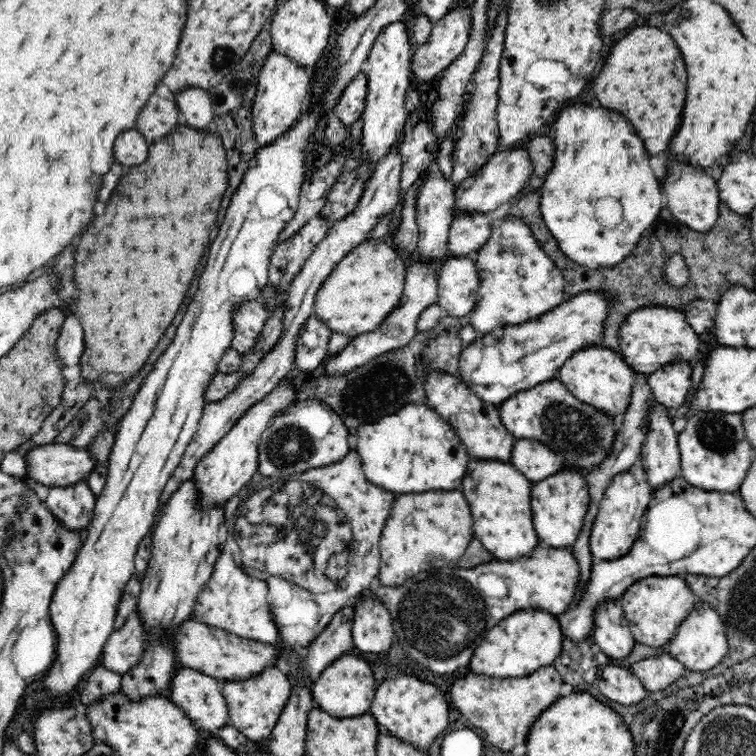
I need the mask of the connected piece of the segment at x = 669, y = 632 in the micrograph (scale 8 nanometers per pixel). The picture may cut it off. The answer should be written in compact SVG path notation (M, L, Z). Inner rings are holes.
M652 575L638 580L622 594L619 601L630 625L632 635L637 643L652 648L668 648L670 640L674 638L680 622L690 614L690 610L696 606L697 596L690 589L688 583L681 575L658 576Z

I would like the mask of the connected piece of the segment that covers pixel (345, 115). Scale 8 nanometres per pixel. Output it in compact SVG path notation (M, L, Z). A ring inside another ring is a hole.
M365 70L352 77L343 88L340 100L332 112L344 123L351 125L360 120L365 109L368 79Z

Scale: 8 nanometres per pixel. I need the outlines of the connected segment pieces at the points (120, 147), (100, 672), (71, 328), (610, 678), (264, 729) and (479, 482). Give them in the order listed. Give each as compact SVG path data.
M138 129L121 132L114 141L115 161L126 167L142 164L148 158L149 143Z
M98 664L86 677L81 702L86 706L94 705L103 697L121 690L121 676L112 670L108 670L102 664Z
M68 316L64 320L61 332L57 338L56 348L59 359L64 366L79 364L82 352L84 352L84 332L82 332L80 320L76 316Z
M610 664L598 668L594 685L606 698L624 706L642 702L650 694L630 668Z
M275 665L268 666L252 678L226 680L222 682L221 691L228 707L228 724L248 739L260 742L271 735L288 698L294 692L294 685L281 665Z
M480 459L470 462L468 466L468 472L462 480L462 492L466 494L466 500L472 508L474 536L480 538L484 548L497 560L518 560L541 544L532 526L530 488L532 482L518 474L512 464Z

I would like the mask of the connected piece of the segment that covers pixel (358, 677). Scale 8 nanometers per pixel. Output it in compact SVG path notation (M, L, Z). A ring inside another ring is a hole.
M357 651L346 652L330 662L330 666L322 670L318 680L311 686L311 695L316 706L336 718L352 718L369 712L378 685L374 682L370 664L369 657Z

